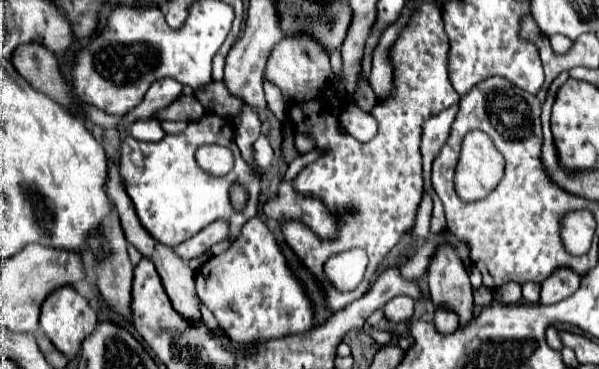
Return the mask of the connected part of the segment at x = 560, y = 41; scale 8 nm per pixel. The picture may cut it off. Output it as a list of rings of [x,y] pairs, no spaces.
[[[553,34],[551,36],[551,46],[553,46],[553,50],[557,54],[563,54],[563,52],[567,52],[571,48],[571,40],[567,36],[563,36],[563,34]]]

